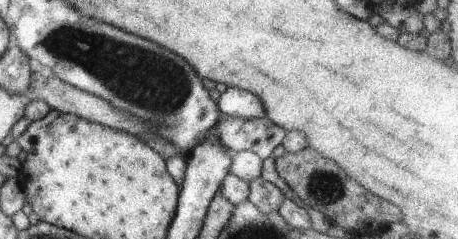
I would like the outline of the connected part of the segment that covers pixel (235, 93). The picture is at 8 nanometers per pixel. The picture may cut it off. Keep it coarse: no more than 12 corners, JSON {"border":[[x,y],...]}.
{"border":[[228,87],[217,100],[226,117],[262,119],[263,101]]}

